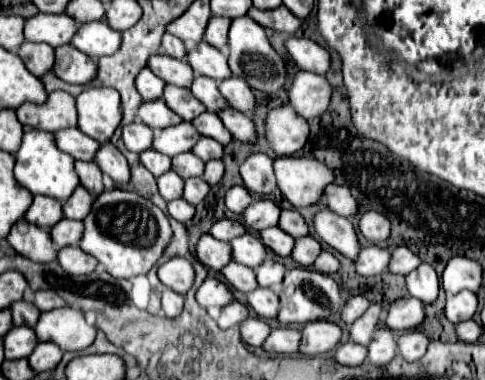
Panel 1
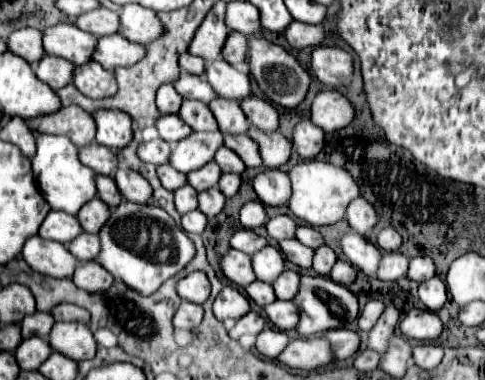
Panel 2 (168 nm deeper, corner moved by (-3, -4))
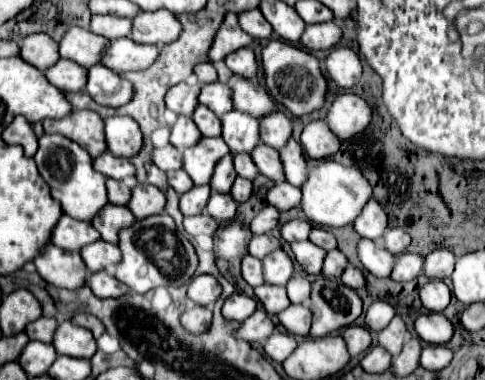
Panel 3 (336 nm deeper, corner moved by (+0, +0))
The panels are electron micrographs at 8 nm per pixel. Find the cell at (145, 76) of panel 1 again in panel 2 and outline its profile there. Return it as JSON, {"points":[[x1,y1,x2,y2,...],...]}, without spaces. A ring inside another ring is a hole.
{"points":[[167,83,167,85,161,85,157,89,157,95,155,95,155,103,157,103,157,109,161,113,177,113,179,111,179,105,181,105,181,95]]}

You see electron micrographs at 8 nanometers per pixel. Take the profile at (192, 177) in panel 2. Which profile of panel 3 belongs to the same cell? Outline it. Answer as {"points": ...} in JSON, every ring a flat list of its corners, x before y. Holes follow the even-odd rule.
{"points":[[228,153,226,157,220,159,220,163,216,165,216,171,214,171,214,177,210,181,210,187,218,193,230,193,232,189,232,181,236,181,238,173,236,169,232,167,232,153]]}

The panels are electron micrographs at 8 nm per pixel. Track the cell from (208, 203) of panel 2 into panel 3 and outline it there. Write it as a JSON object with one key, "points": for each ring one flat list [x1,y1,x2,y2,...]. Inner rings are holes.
{"points":[[212,193,208,205,206,205,206,213,216,217,216,221,230,221,236,217,236,209,238,203,230,197,230,195,222,195,222,193]]}

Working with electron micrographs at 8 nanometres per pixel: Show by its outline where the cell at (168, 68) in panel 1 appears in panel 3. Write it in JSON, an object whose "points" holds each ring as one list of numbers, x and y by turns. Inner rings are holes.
{"points":[[210,83,210,85,202,85,202,93,200,93,200,103,206,105,208,109,212,109,218,117,232,111,232,95,228,93,228,85,224,83]]}

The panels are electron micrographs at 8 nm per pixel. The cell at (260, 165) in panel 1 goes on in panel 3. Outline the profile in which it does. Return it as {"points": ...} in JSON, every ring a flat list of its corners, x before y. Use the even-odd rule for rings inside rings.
{"points":[[276,183,268,191,268,203,274,205,278,211,288,211,300,205,300,189,288,183]]}

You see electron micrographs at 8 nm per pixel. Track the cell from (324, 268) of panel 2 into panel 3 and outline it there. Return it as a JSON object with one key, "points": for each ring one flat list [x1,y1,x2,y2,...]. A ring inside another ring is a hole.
{"points":[[334,249,334,251,328,251,328,255,326,255,322,275,326,275,326,277,340,277,340,273,344,273,346,267,348,267,346,255,342,251]]}

